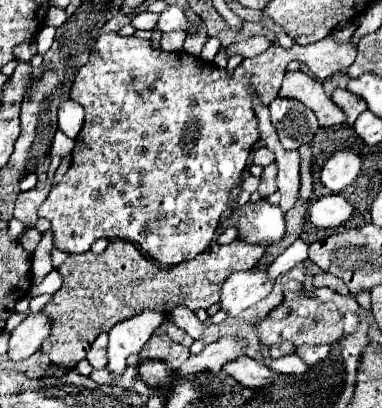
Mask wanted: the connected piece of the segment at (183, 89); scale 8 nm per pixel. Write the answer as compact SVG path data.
M103 33L97 43L95 43L95 49L91 51L89 55L89 61L79 69L75 81L73 81L73 87L71 87L71 99L79 101L83 107L85 107L85 125L81 129L81 133L77 135L75 139L75 149L73 149L73 163L71 163L71 169L63 175L63 179L51 187L51 193L49 197L45 199L45 203L39 207L39 217L45 217L51 221L51 231L53 231L53 245L61 251L67 251L67 253L85 253L91 249L91 245L97 241L97 239L125 239L125 241L131 241L135 245L139 245L151 259L155 259L157 263L165 265L165 267L173 267L173 265L179 265L183 261L189 261L193 257L197 257L199 253L207 251L209 245L211 245L211 239L217 231L217 225L221 221L221 215L237 209L237 199L239 199L239 193L241 193L241 173L247 165L247 157L253 149L253 145L259 141L259 129L257 129L257 117L255 117L255 111L253 111L253 95L259 97L261 105L269 105L279 89L281 89L281 81L283 81L283 75L287 73L287 63L293 61L293 59L299 59L299 61L307 61L307 67L311 69L311 73L319 79L327 79L343 69L347 69L357 57L357 45L351 43L351 41L335 41L331 35L327 35L325 39L317 41L317 43L311 43L311 45L293 45L289 49L285 47L279 47L279 45L273 45L269 47L267 51L251 57L251 59L245 59L233 73L229 73L227 69L219 69L217 65L213 63L207 63L207 61L201 61L193 55L187 55L185 51L177 51L177 53L167 53L167 51L161 51L161 49L153 49L151 41L147 39L137 39L137 37L121 37L117 33Z

